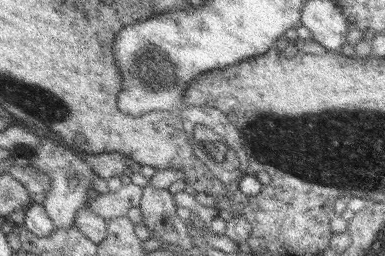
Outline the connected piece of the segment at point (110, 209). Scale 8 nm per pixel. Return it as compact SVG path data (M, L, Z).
M129 183L122 185L119 191L100 194L91 204L83 205L83 209L93 211L103 220L115 219L115 217L125 216L127 211L133 207L139 208L143 189L139 185Z

